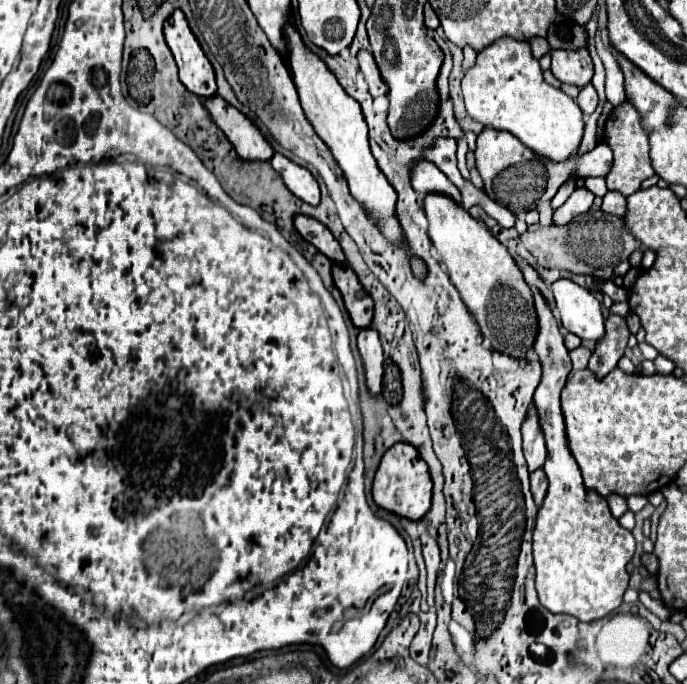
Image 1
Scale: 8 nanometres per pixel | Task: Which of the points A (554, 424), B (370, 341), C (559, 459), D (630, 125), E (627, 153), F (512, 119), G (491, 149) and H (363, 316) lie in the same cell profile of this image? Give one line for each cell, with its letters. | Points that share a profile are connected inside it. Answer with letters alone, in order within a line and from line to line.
A C
B
D E
F
G
H

